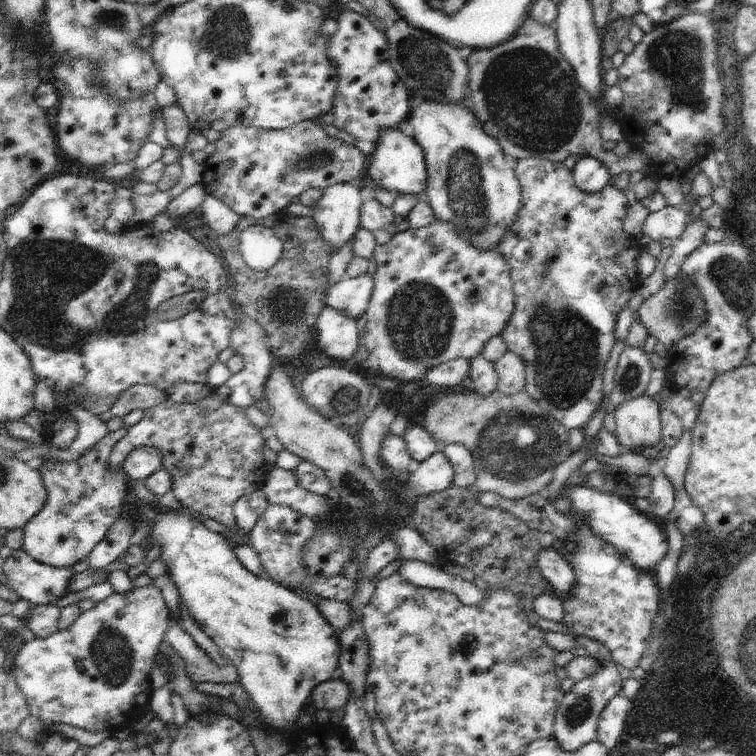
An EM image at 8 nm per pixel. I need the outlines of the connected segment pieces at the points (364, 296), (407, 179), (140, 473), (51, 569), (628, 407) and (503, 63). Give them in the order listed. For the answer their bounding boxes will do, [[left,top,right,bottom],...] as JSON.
[[325,274,375,318],[361,128,427,196],[121,446,163,482],[5,548,77,608],[615,394,661,452],[467,18,603,162]]

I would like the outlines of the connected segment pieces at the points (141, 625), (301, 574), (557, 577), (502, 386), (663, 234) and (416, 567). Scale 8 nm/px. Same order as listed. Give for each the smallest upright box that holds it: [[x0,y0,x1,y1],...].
[[11,586,169,734],[247,506,357,602],[537,548,575,598],[495,352,527,396],[643,206,685,242],[397,562,485,608]]

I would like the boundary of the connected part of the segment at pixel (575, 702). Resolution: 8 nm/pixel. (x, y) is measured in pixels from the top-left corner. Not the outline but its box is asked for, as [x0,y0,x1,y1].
[553,658,623,752]

